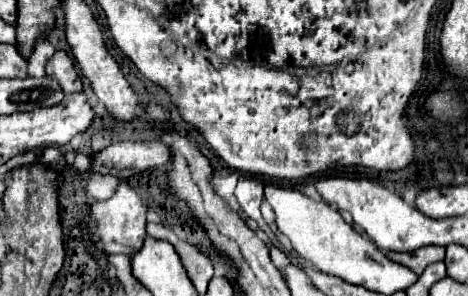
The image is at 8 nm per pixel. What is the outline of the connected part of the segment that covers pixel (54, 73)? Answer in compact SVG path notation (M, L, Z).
M58 50L46 64L46 76L48 78L54 78L62 92L68 96L68 94L76 94L76 92L82 92L82 82L78 78L78 72L74 68L74 62L70 60L70 56L62 50Z

